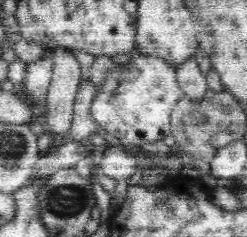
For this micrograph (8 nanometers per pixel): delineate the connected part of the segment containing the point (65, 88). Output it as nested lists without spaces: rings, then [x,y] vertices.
[[[56,48],[50,51],[53,56],[53,78],[47,90],[46,117],[49,130],[56,134],[59,138],[67,139],[71,122],[73,122],[73,104],[75,104],[75,96],[77,96],[77,88],[81,82],[84,70],[73,55],[75,50]]]

